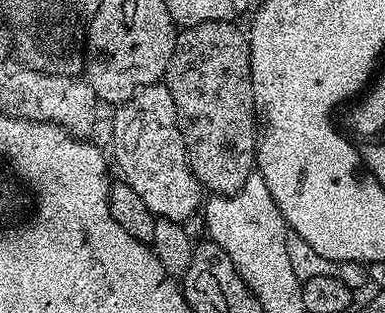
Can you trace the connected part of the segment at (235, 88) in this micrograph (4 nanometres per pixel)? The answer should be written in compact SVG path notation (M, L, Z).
M234 21L182 27L166 66L164 82L176 105L192 173L207 192L232 195L256 171L259 128L254 118L250 40Z

